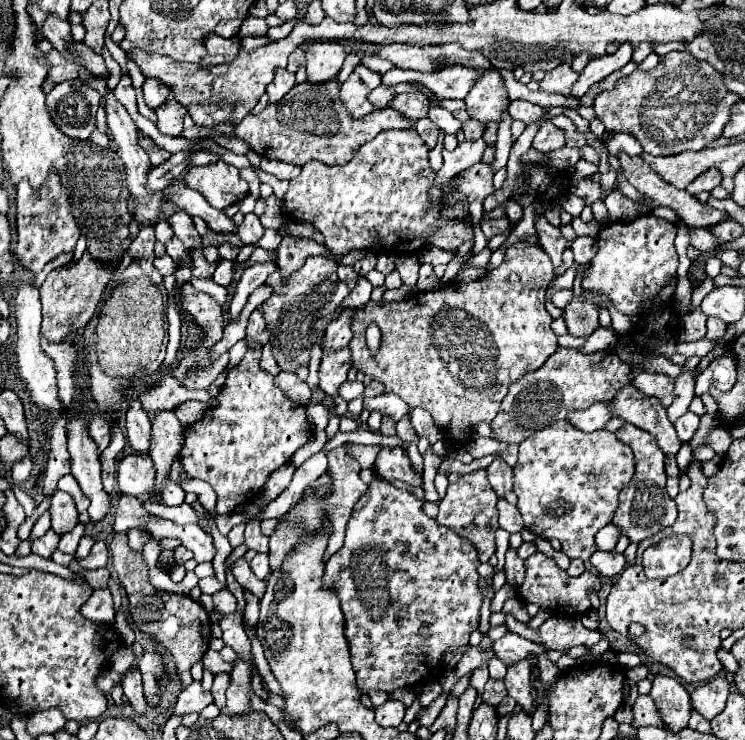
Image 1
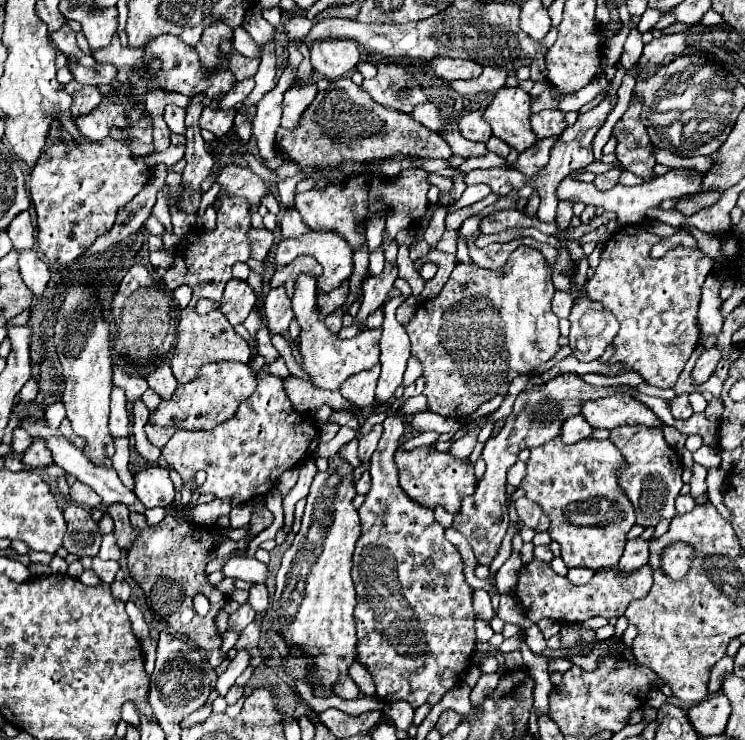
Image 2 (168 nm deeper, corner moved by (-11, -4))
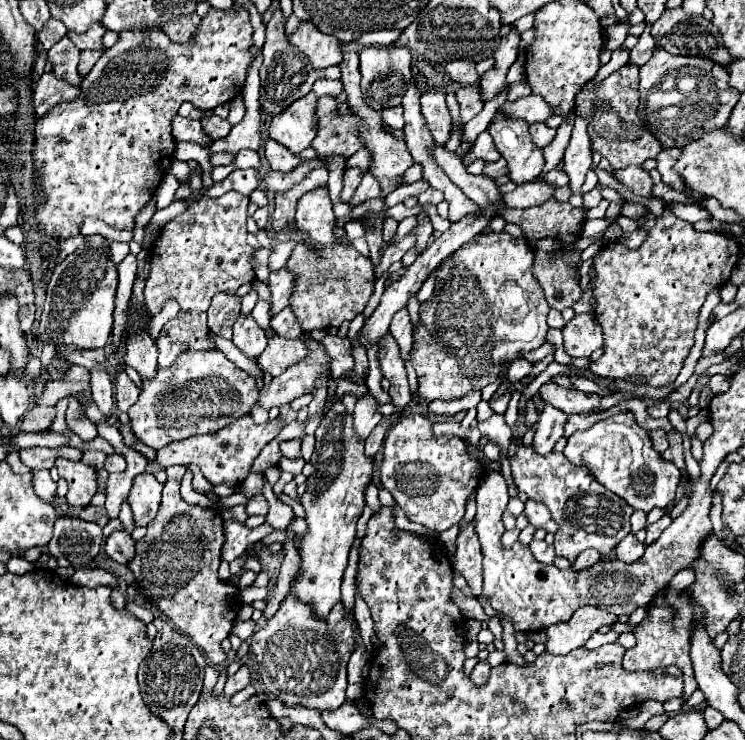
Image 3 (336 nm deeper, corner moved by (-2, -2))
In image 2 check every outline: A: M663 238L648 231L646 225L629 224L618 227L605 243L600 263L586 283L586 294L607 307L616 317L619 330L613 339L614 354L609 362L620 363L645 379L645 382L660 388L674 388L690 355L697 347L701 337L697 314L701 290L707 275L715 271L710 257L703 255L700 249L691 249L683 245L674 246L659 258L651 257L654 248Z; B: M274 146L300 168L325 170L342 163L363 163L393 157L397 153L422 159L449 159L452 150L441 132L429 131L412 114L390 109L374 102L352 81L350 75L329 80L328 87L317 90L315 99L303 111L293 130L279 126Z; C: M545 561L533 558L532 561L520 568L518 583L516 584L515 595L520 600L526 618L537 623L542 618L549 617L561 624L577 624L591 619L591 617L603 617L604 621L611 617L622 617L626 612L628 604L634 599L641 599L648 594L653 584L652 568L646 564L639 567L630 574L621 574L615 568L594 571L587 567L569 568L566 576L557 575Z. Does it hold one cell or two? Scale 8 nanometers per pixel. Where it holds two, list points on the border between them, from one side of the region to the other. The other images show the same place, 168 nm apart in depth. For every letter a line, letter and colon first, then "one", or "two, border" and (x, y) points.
A: one
B: one
C: two, border (595, 572), (587, 583), (573, 583), (565, 577)

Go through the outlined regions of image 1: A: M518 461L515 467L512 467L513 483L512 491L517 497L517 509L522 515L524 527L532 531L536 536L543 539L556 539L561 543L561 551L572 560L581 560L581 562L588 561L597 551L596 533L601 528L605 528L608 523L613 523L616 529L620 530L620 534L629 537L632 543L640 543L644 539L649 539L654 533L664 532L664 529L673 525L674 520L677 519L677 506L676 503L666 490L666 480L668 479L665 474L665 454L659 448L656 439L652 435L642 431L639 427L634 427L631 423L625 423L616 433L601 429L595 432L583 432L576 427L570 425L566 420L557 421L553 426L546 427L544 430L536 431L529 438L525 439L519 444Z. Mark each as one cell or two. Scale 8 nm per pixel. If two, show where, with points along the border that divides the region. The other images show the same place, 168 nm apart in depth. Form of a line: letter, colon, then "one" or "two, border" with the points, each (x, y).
A: two, border (615, 433), (631, 451), (634, 471), (618, 492), (617, 507), (614, 510), (612, 521)

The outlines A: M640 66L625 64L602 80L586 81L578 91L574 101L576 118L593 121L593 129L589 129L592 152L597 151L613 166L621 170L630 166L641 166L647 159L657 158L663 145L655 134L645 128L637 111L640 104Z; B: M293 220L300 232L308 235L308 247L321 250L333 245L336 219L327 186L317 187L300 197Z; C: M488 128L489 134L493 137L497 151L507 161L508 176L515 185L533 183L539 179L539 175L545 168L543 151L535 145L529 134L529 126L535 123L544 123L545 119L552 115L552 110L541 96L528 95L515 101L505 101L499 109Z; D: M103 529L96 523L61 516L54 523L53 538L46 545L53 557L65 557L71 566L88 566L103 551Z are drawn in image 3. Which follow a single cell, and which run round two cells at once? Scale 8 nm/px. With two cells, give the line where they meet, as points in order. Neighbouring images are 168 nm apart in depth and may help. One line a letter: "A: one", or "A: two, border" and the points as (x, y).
A: one
B: one
C: two, border (498, 113), (508, 117), (520, 118), (528, 126)
D: one

